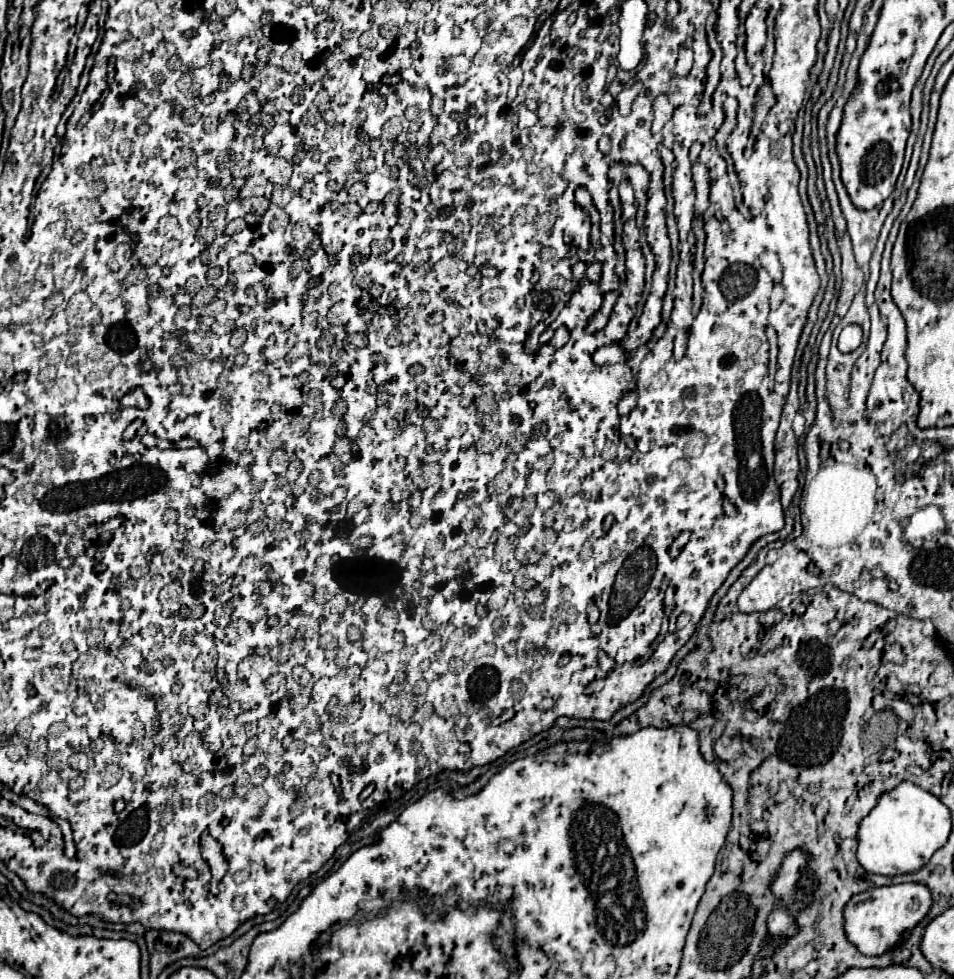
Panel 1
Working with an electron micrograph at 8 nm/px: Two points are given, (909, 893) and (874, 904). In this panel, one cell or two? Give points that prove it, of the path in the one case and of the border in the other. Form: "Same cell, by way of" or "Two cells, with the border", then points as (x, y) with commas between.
Same cell, by way of (891, 901)

